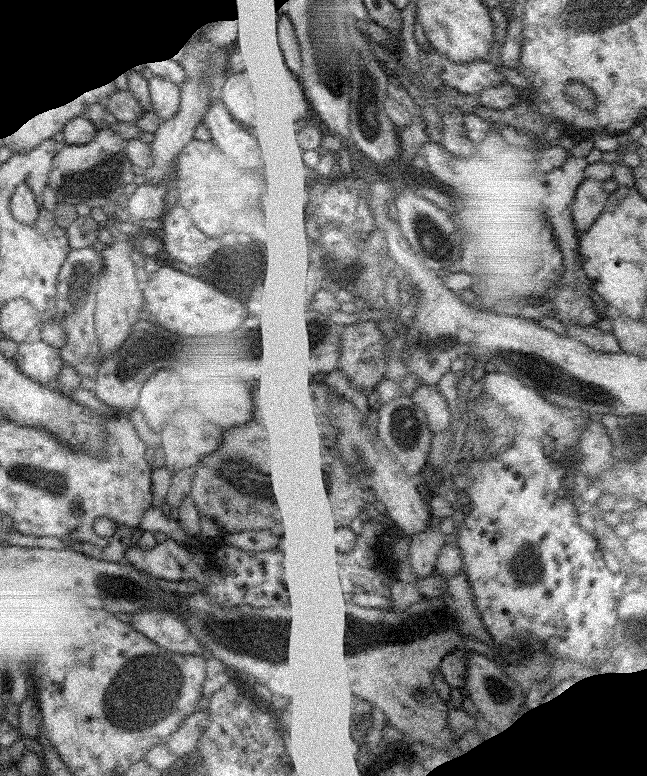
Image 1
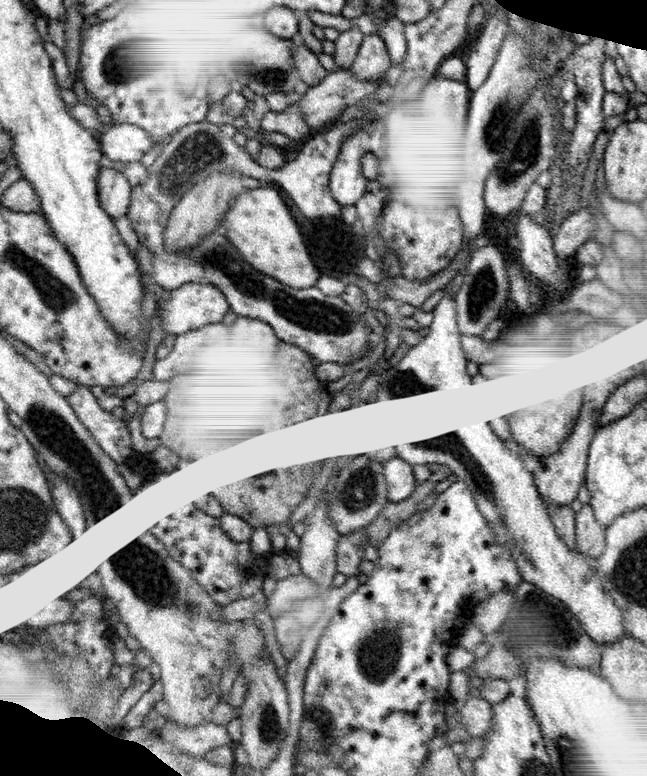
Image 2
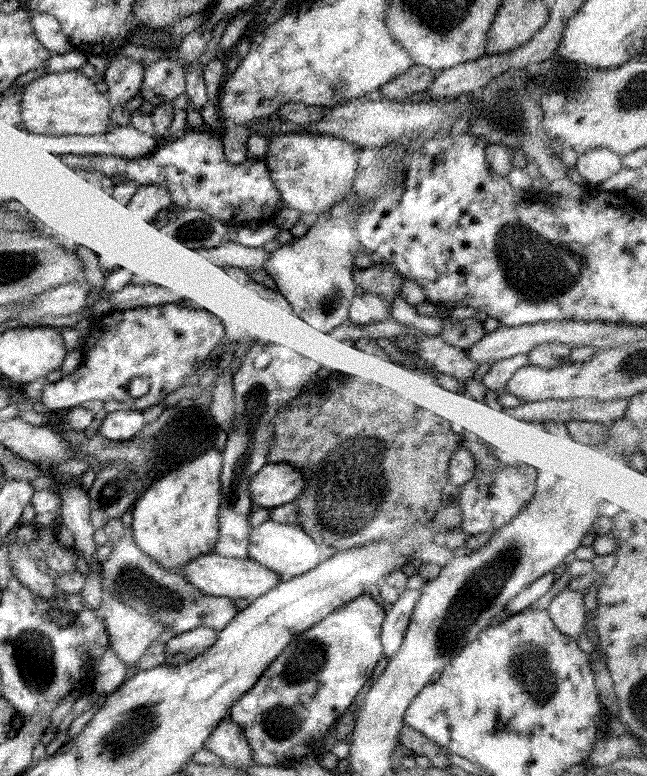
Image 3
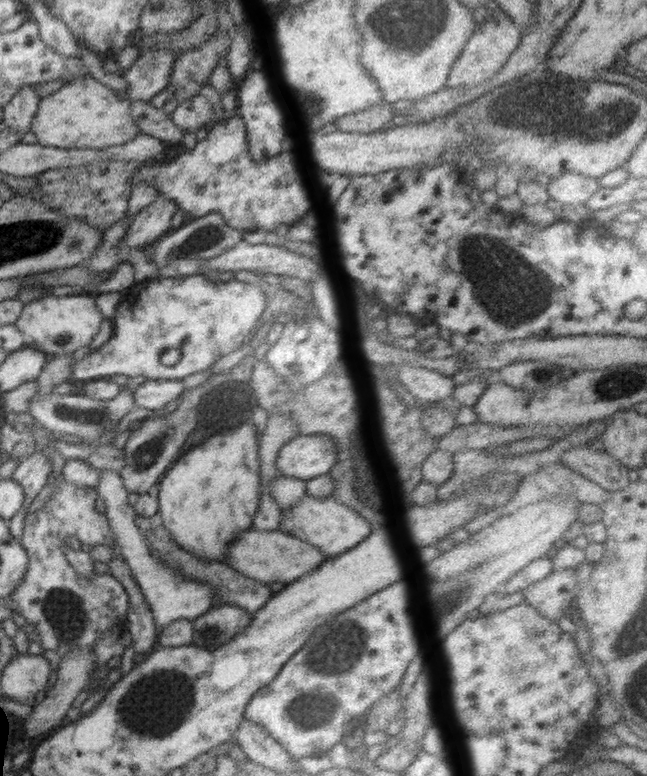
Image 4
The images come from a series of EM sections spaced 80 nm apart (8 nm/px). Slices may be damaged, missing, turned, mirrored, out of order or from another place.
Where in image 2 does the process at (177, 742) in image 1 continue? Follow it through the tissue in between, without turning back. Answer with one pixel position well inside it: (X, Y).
(57, 610)

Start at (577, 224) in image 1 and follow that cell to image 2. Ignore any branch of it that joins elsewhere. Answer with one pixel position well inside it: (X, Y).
(626, 396)

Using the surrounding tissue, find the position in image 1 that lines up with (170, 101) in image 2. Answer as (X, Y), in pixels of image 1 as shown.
(34, 258)

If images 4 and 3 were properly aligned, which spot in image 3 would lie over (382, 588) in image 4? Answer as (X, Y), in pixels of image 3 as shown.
(343, 605)

